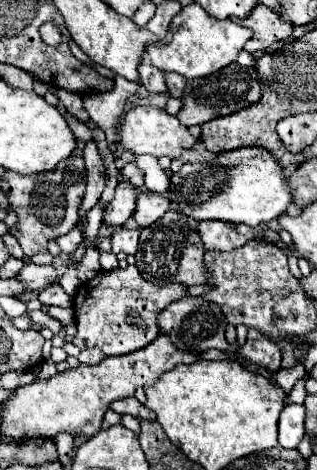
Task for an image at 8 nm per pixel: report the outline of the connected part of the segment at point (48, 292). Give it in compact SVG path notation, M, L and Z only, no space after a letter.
M53 283L49 287L45 287L41 293L39 293L39 301L43 305L53 305L53 307L73 307L73 297L69 297L61 285Z

